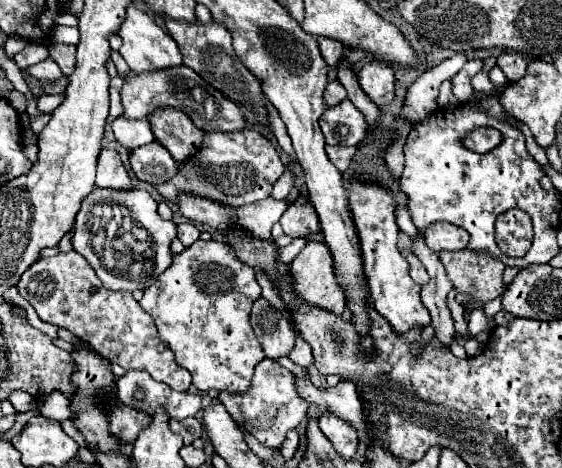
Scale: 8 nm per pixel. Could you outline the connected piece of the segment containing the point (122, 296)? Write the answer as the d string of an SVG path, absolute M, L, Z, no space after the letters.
M75 250L37 260L23 272L17 290L43 322L67 328L71 334L91 344L109 362L115 362L125 370L145 370L153 380L163 382L177 392L189 390L191 374L175 362L173 352L159 340L153 318L139 308L131 292L103 288L89 262Z

